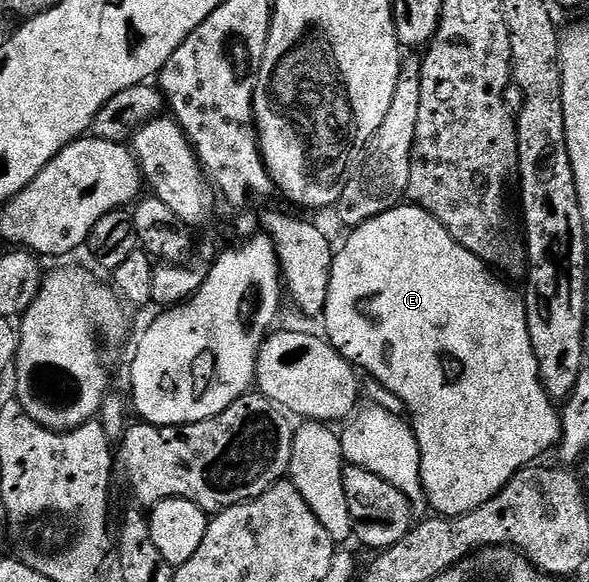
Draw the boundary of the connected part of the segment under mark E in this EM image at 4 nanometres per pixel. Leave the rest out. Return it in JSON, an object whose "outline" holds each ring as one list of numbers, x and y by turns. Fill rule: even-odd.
{"outline":[[402,203,400,206,394,209,387,210,386,213,379,214,378,217,371,218,370,221,364,222,362,225,353,228,349,233,349,237,345,241,344,245,333,254,332,256,332,272,330,273,330,294,326,297,326,309,322,316,322,324,324,323,323,334,326,336,332,348,334,348,338,354,343,355,354,367,359,370,363,369,370,373,370,377,375,381,386,387,388,391,398,396,405,405,405,410,410,416,410,422,412,424,412,430,416,433,416,440,418,441,418,449,420,450,420,462,425,464,422,469,422,485,424,486,424,492,428,494,428,502,433,508,440,507,443,503,449,503,450,506,456,507,460,502,465,499,468,505,475,505,481,502,482,496,487,497,497,491,501,491,502,488,508,484,508,481,516,476,517,471,525,470,536,458,539,457,543,451,548,451,557,446,560,442,560,433,562,430,562,415,558,410,557,404,550,398,544,391,543,385,540,383,540,374,538,373,538,361,534,357,532,352,532,346,530,345,530,333,527,313,527,302,525,298,520,296,508,286,504,285,500,281,494,279,495,274,488,264,481,261,476,254,470,253,464,246,459,245,454,241,449,231,442,225,440,221,433,217,432,214,426,213,425,210,413,203]]}

